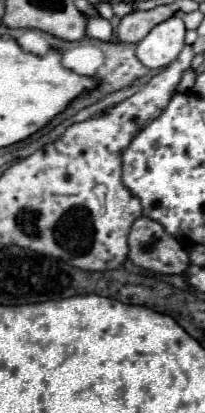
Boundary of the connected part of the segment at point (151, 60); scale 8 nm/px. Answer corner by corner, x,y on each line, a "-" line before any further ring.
173,16
157,24
139,44
137,58
151,70
167,68
185,46
185,24
181,18

